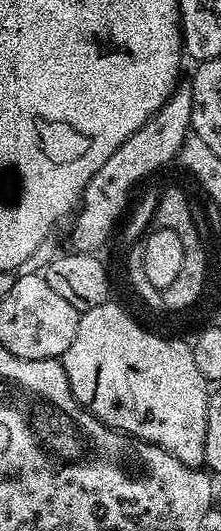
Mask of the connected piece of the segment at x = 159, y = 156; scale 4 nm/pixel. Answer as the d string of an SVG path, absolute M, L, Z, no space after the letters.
M187 85L176 86L175 91L157 113L137 129L122 145L93 173L93 177L85 185L83 197L77 207L75 219L75 247L79 253L95 253L99 246L111 235L115 222L123 215L127 207L127 198L131 190L142 181L146 175L159 171L170 159L174 160L179 154L181 145L191 131L191 89Z

